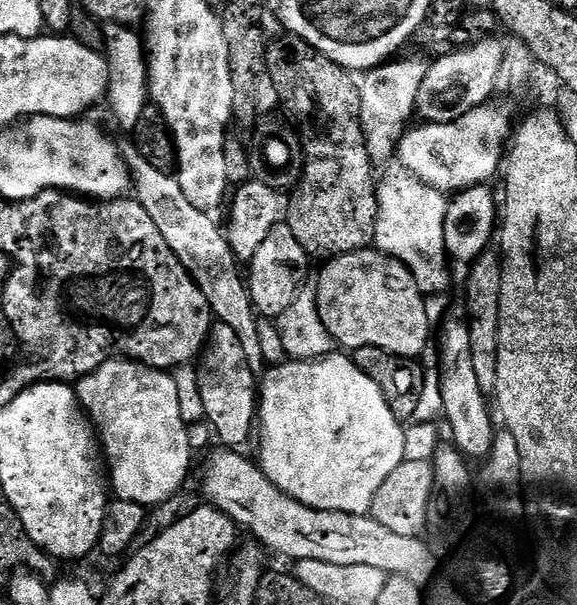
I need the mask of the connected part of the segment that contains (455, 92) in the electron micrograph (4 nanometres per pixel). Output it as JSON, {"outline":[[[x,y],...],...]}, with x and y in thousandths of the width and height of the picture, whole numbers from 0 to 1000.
{"outline":[[[853,60],[808,79],[794,79],[742,107],[730,149],[723,152],[723,188],[735,203],[783,202],[820,179],[849,170],[860,154],[861,122],[868,116],[873,71]]]}

